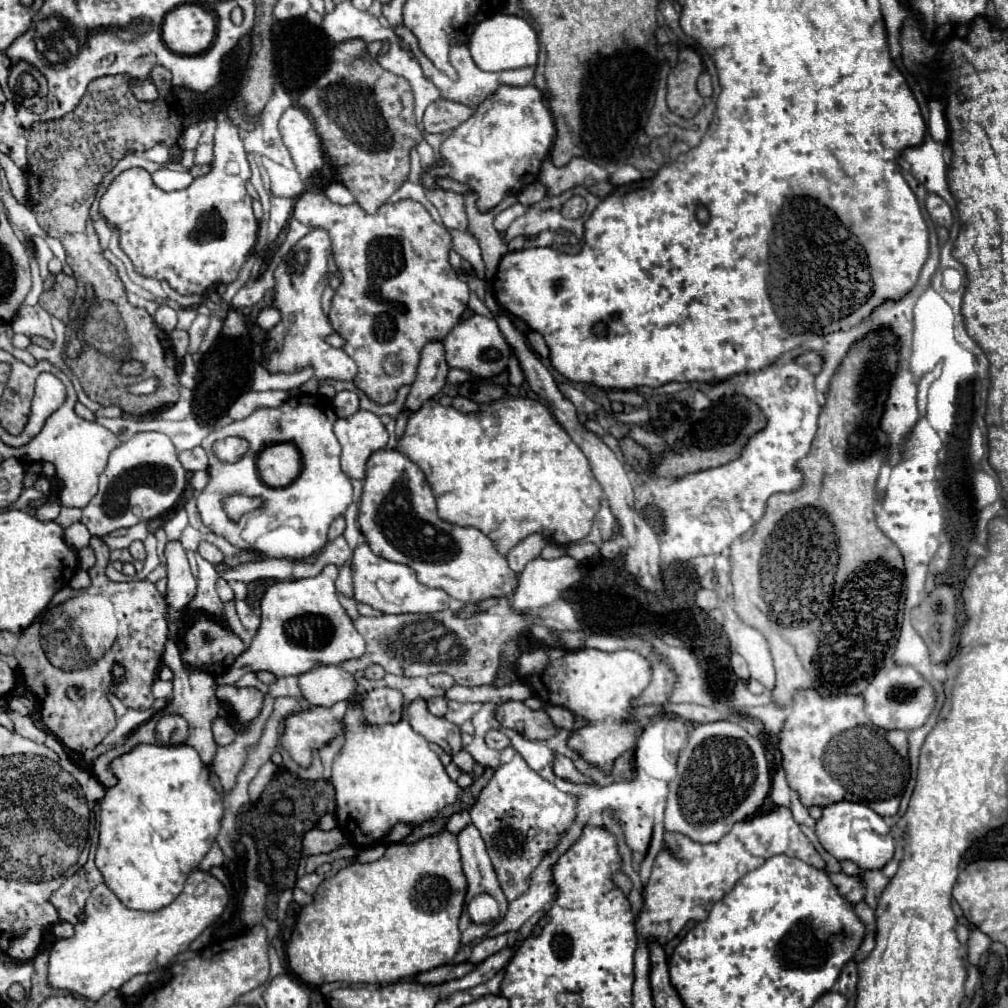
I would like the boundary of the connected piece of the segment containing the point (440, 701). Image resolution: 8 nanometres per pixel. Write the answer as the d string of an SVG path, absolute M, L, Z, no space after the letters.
M431 697L431 699L427 701L427 707L429 707L429 711L431 711L433 715L443 717L443 715L447 713L447 699L445 699L445 697Z

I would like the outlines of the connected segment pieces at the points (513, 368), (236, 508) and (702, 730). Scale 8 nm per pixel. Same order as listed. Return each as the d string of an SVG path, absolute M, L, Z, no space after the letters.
M511 355L511 359L509 359L509 383L511 383L511 385L521 385L523 379L525 379L525 377L523 377L523 371L521 371L517 359Z
M233 495L225 501L225 511L229 513L231 519L239 519L243 513L247 511L253 511L261 505L259 499L249 499L249 497L243 497L243 495Z
M735 721L699 723L677 759L677 775L669 783L665 831L683 833L707 845L719 841L733 823L751 817L771 789L765 747Z

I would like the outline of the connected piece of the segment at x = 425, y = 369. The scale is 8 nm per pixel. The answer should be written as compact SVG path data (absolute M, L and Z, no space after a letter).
M439 341L427 343L421 353L417 379L411 385L405 407L409 407L411 411L417 411L427 399L433 399L445 385L447 371L449 371L449 365L445 363L443 345Z

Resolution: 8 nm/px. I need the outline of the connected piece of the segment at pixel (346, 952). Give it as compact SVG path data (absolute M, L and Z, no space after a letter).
M443 829L441 833L425 837L425 839L417 841L417 843L395 843L395 845L389 845L381 859L377 859L373 863L351 863L351 865L343 867L341 871L337 871L333 877L325 879L319 885L319 889L313 893L313 901L299 911L297 925L295 925L295 929L291 933L291 939L287 943L289 965L305 983L315 985L315 987L319 987L323 983L333 983L333 981L339 981L339 983L381 983L381 985L389 985L389 983L395 983L399 979L417 977L419 973L425 973L425 971L441 967L441 965L451 965L453 957L455 957L455 953L459 951L459 945L461 945L461 933L459 933L457 923L459 923L459 917L463 913L465 893L467 893L467 879L465 879L465 873L461 869L457 837L451 831Z

